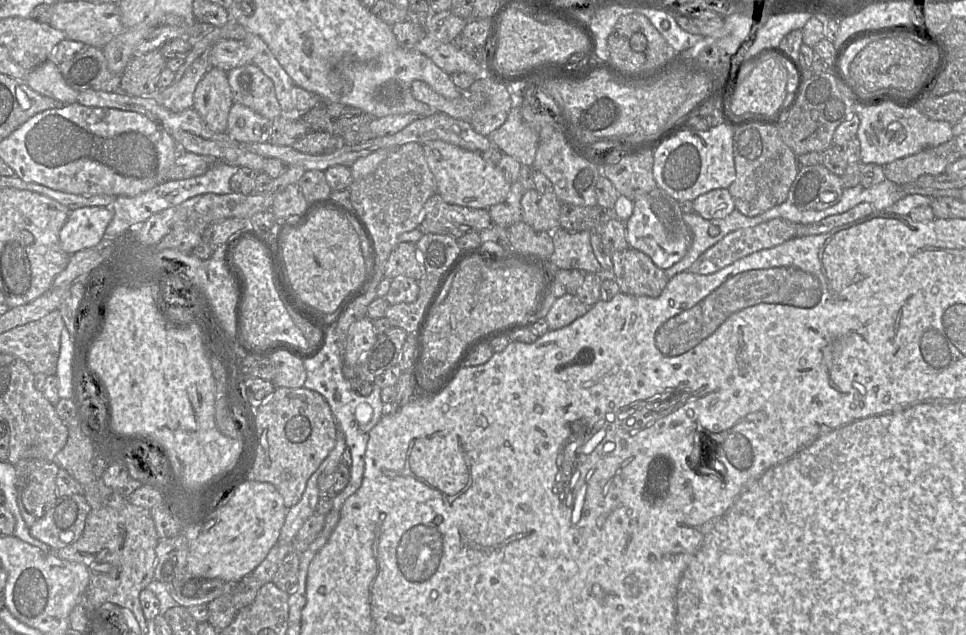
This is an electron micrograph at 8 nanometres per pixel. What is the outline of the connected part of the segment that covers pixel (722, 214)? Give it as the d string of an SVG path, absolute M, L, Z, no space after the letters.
M719 188L698 196L693 200L693 208L707 220L723 219L735 209L735 203L728 188Z

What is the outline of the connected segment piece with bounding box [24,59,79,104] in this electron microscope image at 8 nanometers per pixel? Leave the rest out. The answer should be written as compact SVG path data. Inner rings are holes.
M49 59L31 70L24 82L35 92L62 104L77 102L79 92L67 85L58 65Z

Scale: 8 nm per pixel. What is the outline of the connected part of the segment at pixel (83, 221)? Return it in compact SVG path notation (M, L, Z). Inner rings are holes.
M90 206L70 211L59 233L61 249L72 255L97 245L113 217L112 207Z

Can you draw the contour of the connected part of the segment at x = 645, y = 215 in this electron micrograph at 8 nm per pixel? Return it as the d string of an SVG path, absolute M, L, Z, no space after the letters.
M659 187L633 200L633 213L625 221L625 229L629 247L648 255L662 270L679 262L692 242L692 232L683 219L679 202Z

